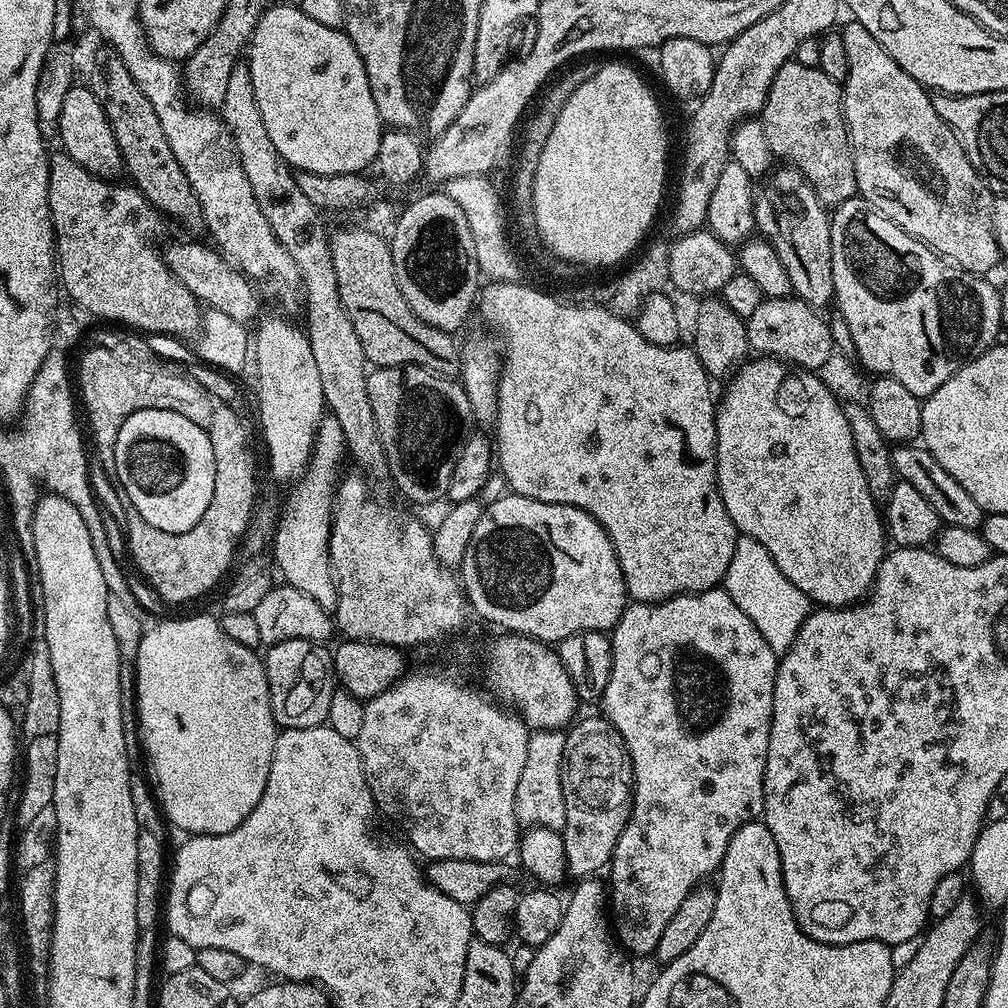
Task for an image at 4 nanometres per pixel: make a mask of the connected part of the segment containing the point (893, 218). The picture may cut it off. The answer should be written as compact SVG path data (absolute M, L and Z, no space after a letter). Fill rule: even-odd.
M849 19L847 23L848 25L842 28L840 32L840 37L844 43L844 53L848 59L848 73L842 82L844 121L848 123L848 136L852 139L852 157L854 158L856 191L859 199L865 200L876 211L881 212L886 218L890 218L890 222L894 222L902 230L906 230L906 234L910 234L915 240L923 240L925 246L931 248L936 255L943 256L945 260L955 264L963 272L988 274L988 271L1002 259L1000 244L996 241L996 231L992 221L994 193L989 190L988 181L976 171L966 154L966 150L953 134L951 126L942 118L938 118L938 110L934 110L929 89L925 88L923 84L919 84L914 78L910 78L910 74L906 74L906 70L902 70L902 66L898 66L898 62L894 58L890 58L890 54L886 54L886 50L882 50L878 38L874 38L874 34L870 34L870 30L866 30L866 26L862 26L854 19Z

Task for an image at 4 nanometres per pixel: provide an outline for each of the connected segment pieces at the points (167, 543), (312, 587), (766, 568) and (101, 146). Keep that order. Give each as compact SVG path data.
M214 496L206 514L190 530L179 535L163 532L150 526L138 512L122 516L128 531L128 552L136 568L148 579L148 584L164 600L172 604L184 604L203 592L208 592L228 572L240 535L252 520L252 507L258 504L258 496Z
M328 414L320 421L320 429L316 431L316 444L312 447L312 456L308 459L308 467L303 476L295 481L292 497L288 500L288 509L276 528L276 537L272 540L271 559L276 559L280 572L284 575L283 583L289 588L302 590L302 594L310 594L314 602L330 614L335 613L338 606L338 590L336 589L336 578L331 560L328 559L328 539L332 533L332 513L338 487L338 475L336 471L340 468L340 459L346 456L346 445L342 426L336 421L336 417Z
M743 534L737 535L734 558L730 558L730 566L724 575L722 587L730 594L730 598L734 598L734 606L738 606L738 610L742 610L742 614L746 614L746 618L750 618L750 622L754 622L758 634L762 634L762 638L766 638L766 646L770 646L770 650L774 650L778 654L787 652L788 647L794 642L802 622L809 614L810 601L806 594L802 594L802 590L798 590L798 586L794 586L794 582L790 582L790 578L786 578L786 574L782 574L782 570L778 570L778 562L774 562L774 558L770 558L770 554L766 550L766 546L762 546L762 542Z
M74 84L62 102L62 114L59 115L57 124L58 140L61 140L63 153L72 161L82 165L104 179L113 179L117 173L123 171L123 160L118 144L114 139L113 130L110 129L109 119L102 110L100 97L80 84Z

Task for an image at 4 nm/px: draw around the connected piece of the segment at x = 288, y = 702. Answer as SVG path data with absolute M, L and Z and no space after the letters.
M287 640L271 645L262 663L270 686L270 702L277 725L285 728L318 728L330 714L330 698L337 691L334 656L315 640Z

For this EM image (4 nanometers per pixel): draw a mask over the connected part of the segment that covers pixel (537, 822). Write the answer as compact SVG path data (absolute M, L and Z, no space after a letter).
M554 728L533 731L528 738L526 766L518 778L518 794L514 798L516 819L528 828L549 828L559 832L566 826L566 802L562 798L562 758L566 735Z

